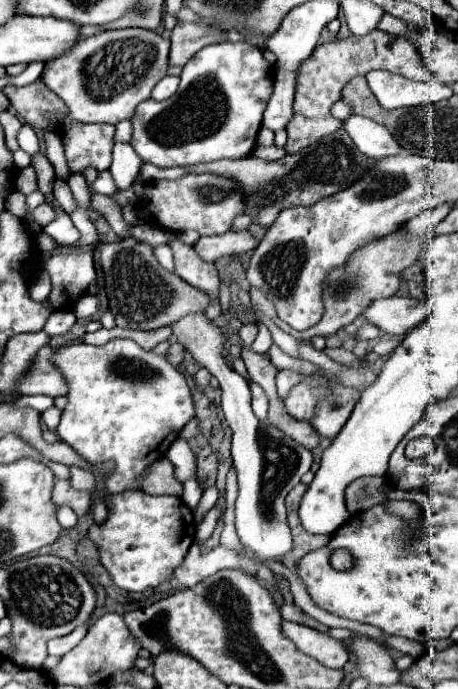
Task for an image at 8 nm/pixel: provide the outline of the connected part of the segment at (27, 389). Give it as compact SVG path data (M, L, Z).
M48 345L36 353L30 369L16 383L20 395L36 395L36 393L50 395L50 397L66 395L66 383L60 371L56 371L56 367L48 363L48 355L52 355L52 347Z

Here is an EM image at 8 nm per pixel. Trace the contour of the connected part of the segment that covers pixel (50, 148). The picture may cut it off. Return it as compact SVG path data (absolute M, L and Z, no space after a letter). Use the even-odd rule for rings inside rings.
M54 128L46 129L43 135L46 145L46 156L54 166L56 178L66 180L69 177L70 172L64 156L61 137L59 137Z

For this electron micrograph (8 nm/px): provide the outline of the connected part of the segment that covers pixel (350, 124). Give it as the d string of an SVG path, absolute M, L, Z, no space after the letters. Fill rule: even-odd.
M352 115L344 121L344 129L362 153L400 153L402 147L392 139L384 125L378 125L366 117Z

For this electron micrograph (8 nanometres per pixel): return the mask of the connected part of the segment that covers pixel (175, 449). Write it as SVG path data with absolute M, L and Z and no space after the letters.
M176 439L170 449L166 451L166 457L172 461L174 469L176 469L176 477L178 481L186 481L188 477L194 475L196 471L196 459L192 449L184 443L184 439Z

